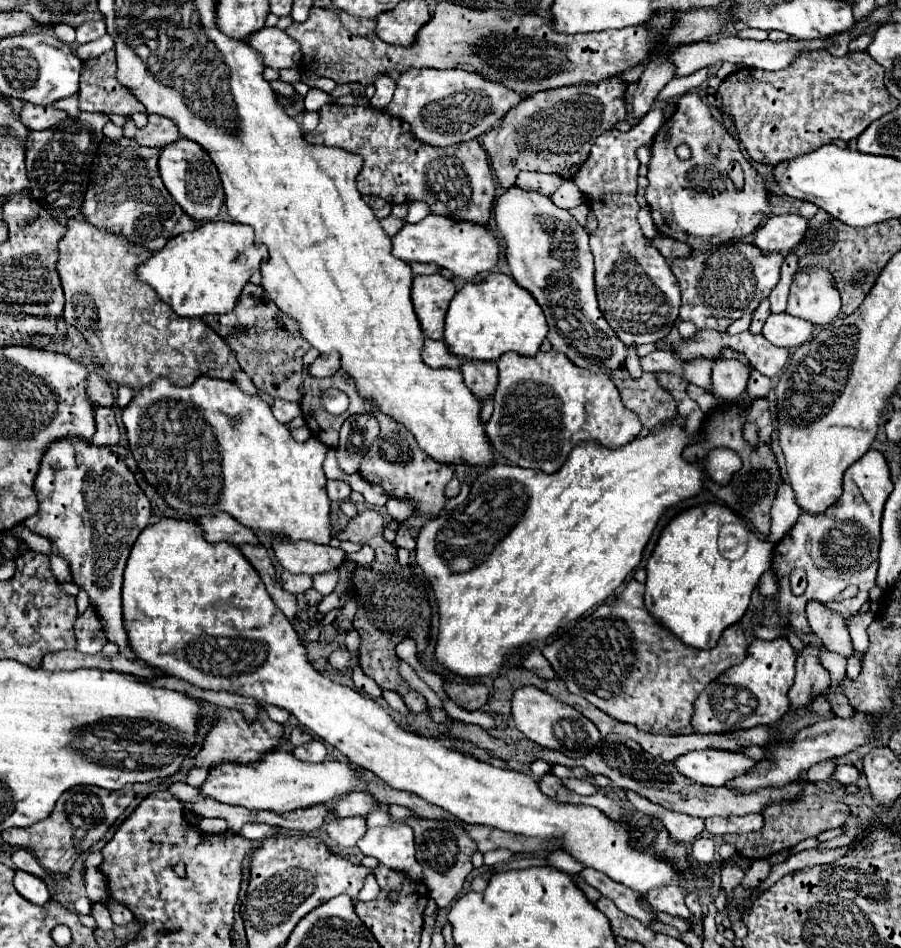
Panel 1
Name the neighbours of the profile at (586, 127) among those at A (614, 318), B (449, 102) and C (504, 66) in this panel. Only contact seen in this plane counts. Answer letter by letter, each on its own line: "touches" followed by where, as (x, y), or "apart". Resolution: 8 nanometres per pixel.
A: touches (590, 150)
B: touches (500, 120)
C: touches (570, 84)

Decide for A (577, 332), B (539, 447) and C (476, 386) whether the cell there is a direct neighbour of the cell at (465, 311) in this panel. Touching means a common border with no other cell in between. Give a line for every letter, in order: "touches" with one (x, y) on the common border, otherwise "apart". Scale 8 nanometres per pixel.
A: touches (535, 300)
B: touches (518, 353)
C: touches (477, 359)

